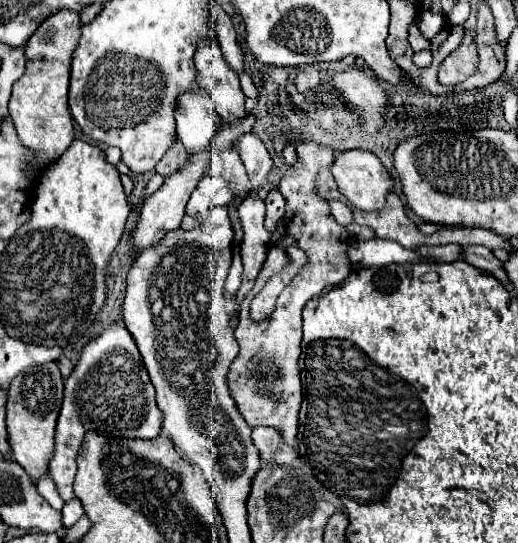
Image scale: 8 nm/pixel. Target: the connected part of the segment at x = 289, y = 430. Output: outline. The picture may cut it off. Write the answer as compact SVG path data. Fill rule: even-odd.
M299 142L295 144L299 162L291 166L281 184L279 192L285 196L285 216L279 222L277 232L271 236L269 256L265 266L253 286L253 290L245 296L241 304L241 318L235 330L235 338L239 342L239 354L229 370L229 388L235 398L239 412L245 422L253 426L275 426L283 432L287 444L295 444L295 434L299 430L299 408L303 402L303 384L301 384L301 368L297 358L301 356L301 310L313 298L319 296L327 286L337 286L351 272L353 264L347 256L347 248L351 244L349 232L345 226L337 224L331 216L329 202L317 194L317 172L321 168L329 168L335 162L335 154L331 148L321 146L317 142ZM297 244L307 254L307 264L297 272L297 276L287 284L287 288L279 294L275 310L263 322L249 320L249 304L257 294L257 288L263 288L263 274L275 272L275 254L285 246Z

